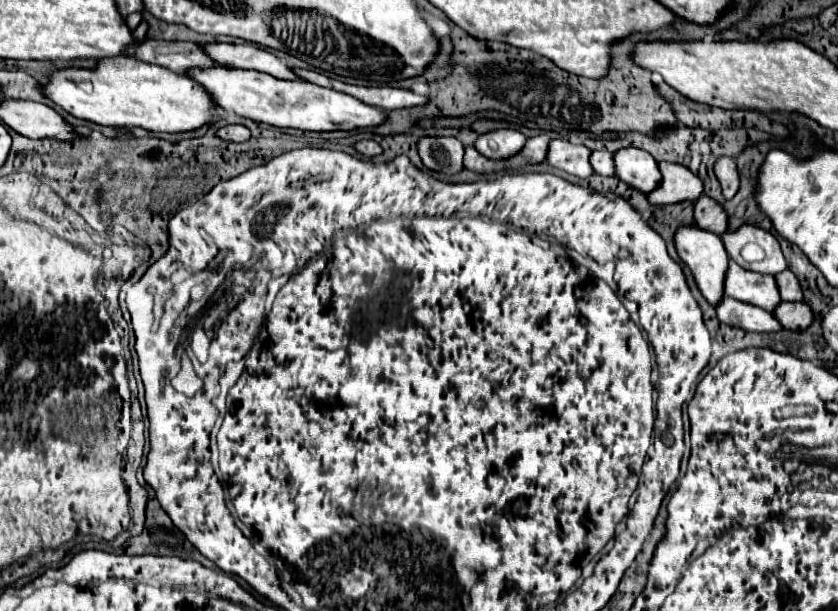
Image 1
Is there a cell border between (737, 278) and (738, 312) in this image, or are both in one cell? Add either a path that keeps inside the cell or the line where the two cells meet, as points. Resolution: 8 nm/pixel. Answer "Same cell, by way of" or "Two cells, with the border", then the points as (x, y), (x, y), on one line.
Two cells, with the border (725, 296), (737, 299), (742, 303), (761, 307), (764, 311), (774, 314)

